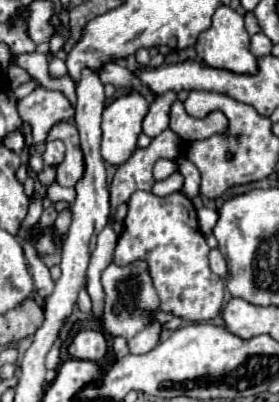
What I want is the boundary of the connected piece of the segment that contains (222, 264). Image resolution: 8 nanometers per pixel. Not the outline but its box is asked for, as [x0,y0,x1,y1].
[208,249,226,277]

